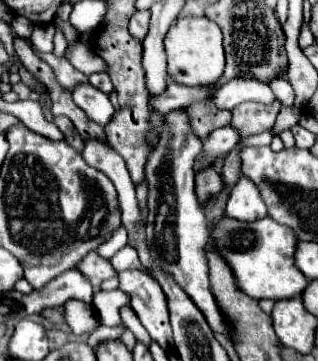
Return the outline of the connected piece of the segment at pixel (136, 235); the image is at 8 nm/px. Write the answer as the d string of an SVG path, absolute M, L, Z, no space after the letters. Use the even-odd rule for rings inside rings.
M88 140L82 156L90 166L104 172L116 186L118 200L120 200L120 212L122 212L122 224L128 230L128 240L138 250L140 262L146 268L156 270L156 264L152 264L152 258L148 256L148 250L144 248L144 226L136 228L136 224L140 222L140 212L138 212L138 204L136 204L134 182L128 174L128 168L126 168L122 156L118 156L114 150L110 150L106 144L102 144L98 140Z

